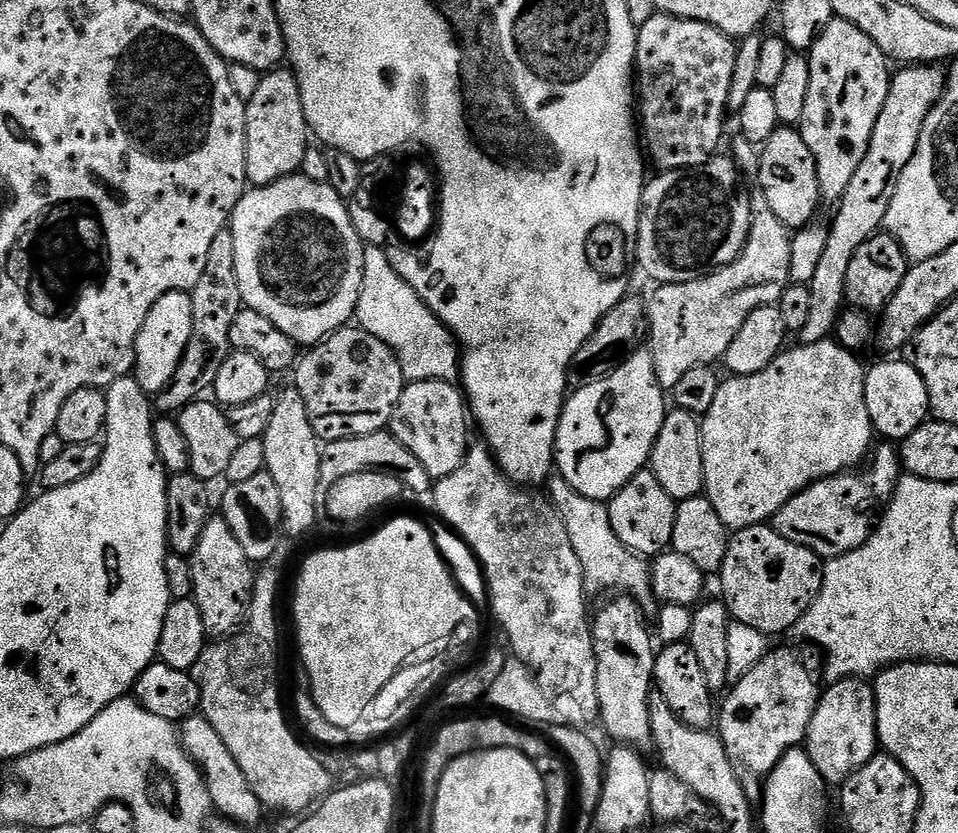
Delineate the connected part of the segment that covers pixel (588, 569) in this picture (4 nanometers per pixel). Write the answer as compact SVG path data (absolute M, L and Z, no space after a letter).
M559 474L553 475L547 481L546 492L552 505L562 514L562 522L566 522L566 530L570 534L574 554L578 554L578 562L582 562L585 589L589 593L627 594L637 602L649 599L652 596L652 573L649 565L635 552L629 550L614 534L610 526L607 503L578 494L578 490L569 486Z

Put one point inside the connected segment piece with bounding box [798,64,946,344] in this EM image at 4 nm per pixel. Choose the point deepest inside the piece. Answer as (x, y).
(911, 93)

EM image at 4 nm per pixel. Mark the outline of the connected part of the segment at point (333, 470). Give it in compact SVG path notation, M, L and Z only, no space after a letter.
M388 430L354 438L329 440L321 447L320 457L322 470L318 490L321 494L328 493L342 478L363 472L387 472L400 479L409 493L417 492L420 496L426 495L427 492L429 495L434 488L432 476L426 474L426 466L422 466L422 462L418 462L418 458L414 458L414 454L410 454L410 450L406 450L406 446L402 446L402 442L398 442L398 438L394 438Z

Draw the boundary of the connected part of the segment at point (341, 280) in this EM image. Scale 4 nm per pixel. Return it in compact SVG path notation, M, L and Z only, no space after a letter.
M297 174L282 178L273 184L253 187L245 191L244 197L232 212L230 227L234 238L234 266L238 274L238 290L242 290L244 307L252 308L258 314L262 314L262 318L270 318L270 322L274 322L274 326L278 326L278 330L282 330L282 334L286 334L297 346L315 346L333 332L345 327L355 317L358 294L362 290L362 262L366 245L354 230L354 222L348 213L345 197L338 195L330 185L319 184Z

